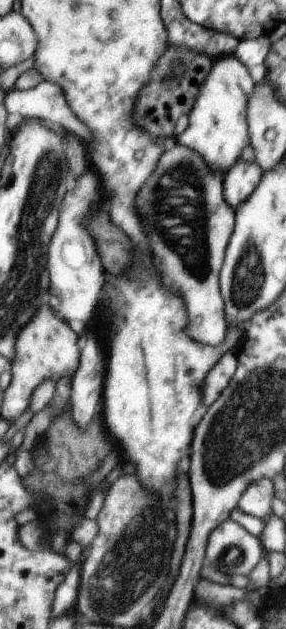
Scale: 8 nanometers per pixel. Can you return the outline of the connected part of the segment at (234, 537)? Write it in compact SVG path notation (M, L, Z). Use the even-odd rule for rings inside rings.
M232 520L212 530L212 538L208 538L208 550L204 550L204 558L212 568L238 576L247 576L260 556L262 546L258 537L250 536Z

